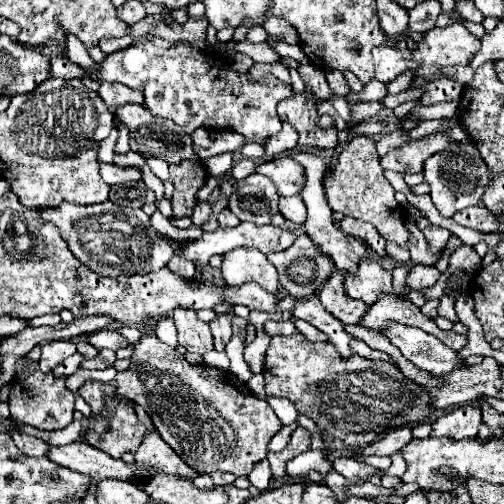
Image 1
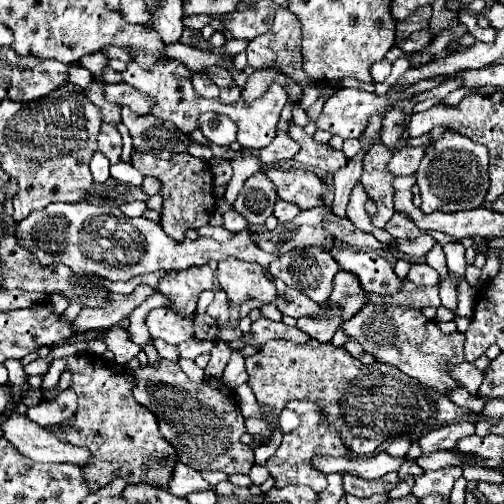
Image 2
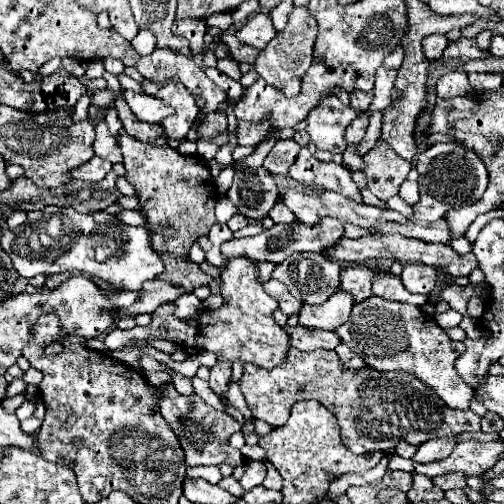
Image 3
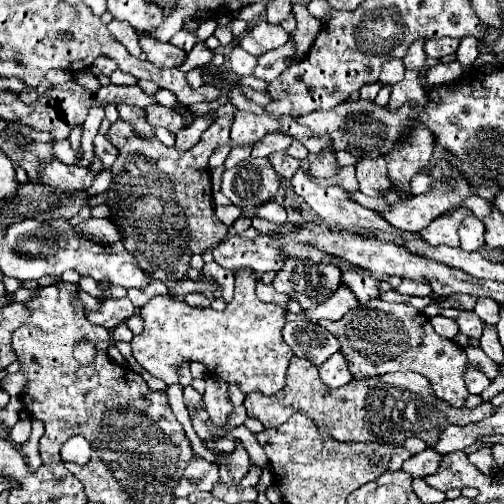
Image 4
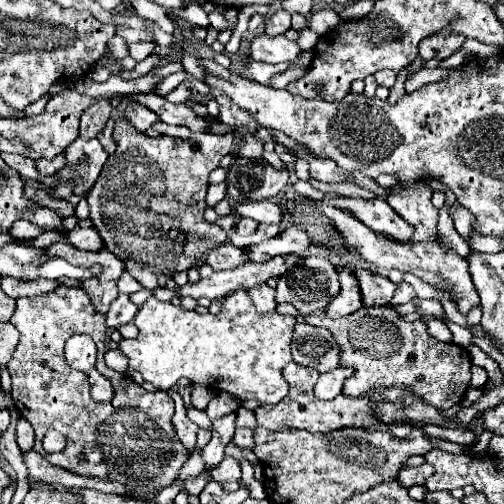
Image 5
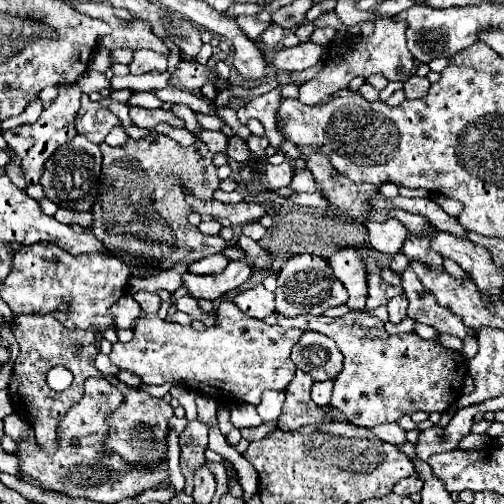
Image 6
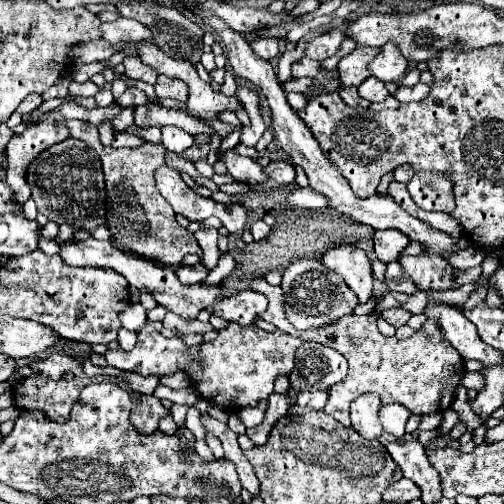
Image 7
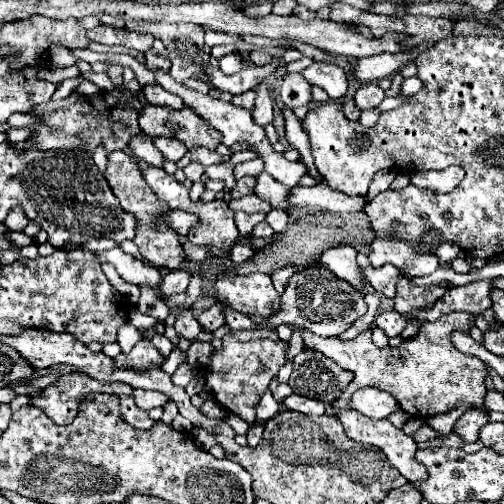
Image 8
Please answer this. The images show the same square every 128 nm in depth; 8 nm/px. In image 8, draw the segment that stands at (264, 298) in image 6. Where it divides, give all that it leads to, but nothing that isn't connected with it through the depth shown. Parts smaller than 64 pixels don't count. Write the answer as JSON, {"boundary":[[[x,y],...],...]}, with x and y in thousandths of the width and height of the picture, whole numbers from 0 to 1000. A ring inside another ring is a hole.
{"boundary":[[[425,603],[425,607],[409,611],[409,615],[389,631],[393,643],[397,643],[397,651],[401,651],[405,659],[425,659],[429,651],[437,651],[440,639],[444,639],[444,623],[440,623],[444,611],[448,611],[444,603]]]}

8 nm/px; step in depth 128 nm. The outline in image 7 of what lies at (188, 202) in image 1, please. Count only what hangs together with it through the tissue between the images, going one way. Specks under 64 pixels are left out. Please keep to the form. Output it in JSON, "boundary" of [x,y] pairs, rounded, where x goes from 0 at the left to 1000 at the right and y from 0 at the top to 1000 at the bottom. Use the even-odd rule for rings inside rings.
{"boundary":[[[131,238],[131,250],[143,274],[159,274],[175,290],[183,290],[202,317],[210,389],[214,389],[210,433],[214,433],[214,456],[226,468],[230,488],[242,488],[250,500],[254,496],[270,500],[313,524],[341,524],[341,528],[353,528],[369,504],[401,504],[401,492],[393,488],[385,468],[373,468],[373,456],[349,440],[341,409],[310,377],[306,337],[325,325],[325,306],[329,306],[325,290],[306,290],[298,282],[290,282],[278,294],[202,290],[190,270],[187,278],[183,274],[171,278],[171,262],[179,254],[190,258],[190,250],[159,238]],[[389,286],[381,290],[381,294],[373,294],[361,310],[365,313],[373,313],[377,321],[389,321],[389,317],[397,317],[397,313],[409,313],[413,310],[413,294],[417,294],[417,286],[409,286],[409,290],[401,290],[401,294],[393,294]]]}

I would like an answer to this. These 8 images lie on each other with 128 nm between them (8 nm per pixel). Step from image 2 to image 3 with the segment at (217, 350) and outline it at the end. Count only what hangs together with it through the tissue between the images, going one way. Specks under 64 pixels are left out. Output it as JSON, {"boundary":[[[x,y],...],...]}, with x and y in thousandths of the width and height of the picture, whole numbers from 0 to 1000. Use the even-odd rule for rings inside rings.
{"boundary":[[[448,718],[448,726],[437,726],[429,722],[421,734],[417,734],[417,770],[421,778],[433,786],[433,790],[444,790],[448,778],[452,778],[452,762],[456,762],[456,722]]]}

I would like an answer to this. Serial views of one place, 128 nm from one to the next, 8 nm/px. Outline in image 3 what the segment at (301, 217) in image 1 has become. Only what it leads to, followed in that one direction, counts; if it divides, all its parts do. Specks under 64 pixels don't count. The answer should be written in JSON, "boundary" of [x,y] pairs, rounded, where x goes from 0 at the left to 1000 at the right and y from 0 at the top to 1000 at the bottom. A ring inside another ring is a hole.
{"boundary":[[[552,397],[552,401],[548,401],[548,409],[540,413],[540,421],[532,421],[532,429],[536,429],[548,444],[556,444],[556,440],[571,444],[571,440],[579,440],[579,437],[583,437],[583,425],[563,409],[563,401],[560,401],[560,397]]]}

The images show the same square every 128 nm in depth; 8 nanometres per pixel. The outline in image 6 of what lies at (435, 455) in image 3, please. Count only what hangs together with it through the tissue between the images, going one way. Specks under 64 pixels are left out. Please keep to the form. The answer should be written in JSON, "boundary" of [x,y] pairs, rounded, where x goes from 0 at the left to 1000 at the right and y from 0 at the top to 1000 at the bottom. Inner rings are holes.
{"boundary":[[[821,940],[810,944],[810,948],[802,948],[802,952],[794,952],[794,956],[778,968],[778,976],[782,976],[782,980],[794,980],[794,984],[813,984],[813,980],[833,976],[833,972],[837,972],[833,948],[825,948]]]}

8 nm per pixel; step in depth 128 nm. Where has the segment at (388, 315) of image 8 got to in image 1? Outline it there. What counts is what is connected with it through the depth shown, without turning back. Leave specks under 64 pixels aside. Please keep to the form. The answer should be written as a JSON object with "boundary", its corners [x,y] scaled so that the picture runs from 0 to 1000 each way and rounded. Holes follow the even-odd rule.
{"boundary":[[[821,524],[810,540],[810,571],[813,575],[841,575],[853,571],[869,560],[873,536],[865,528],[841,528],[841,524]]]}

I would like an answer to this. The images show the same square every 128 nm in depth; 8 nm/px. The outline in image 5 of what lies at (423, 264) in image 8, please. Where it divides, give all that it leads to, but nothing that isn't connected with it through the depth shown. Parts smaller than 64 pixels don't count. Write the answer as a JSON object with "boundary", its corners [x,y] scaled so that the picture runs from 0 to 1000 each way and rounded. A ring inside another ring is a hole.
{"boundary":[[[679,389],[679,393],[655,393],[647,397],[647,405],[698,421],[698,429],[706,429],[718,444],[738,452],[738,460],[746,460],[750,468],[770,468],[774,476],[790,476],[798,484],[810,480],[817,468],[817,448],[806,444],[786,421],[778,421],[766,397],[754,393],[722,397],[722,393]]]}

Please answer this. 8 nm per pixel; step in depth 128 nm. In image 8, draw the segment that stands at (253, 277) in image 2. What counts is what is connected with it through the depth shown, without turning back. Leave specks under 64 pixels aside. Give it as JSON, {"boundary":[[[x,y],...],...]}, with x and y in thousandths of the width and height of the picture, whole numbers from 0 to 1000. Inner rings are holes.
{"boundary":[[[460,667],[440,671],[440,694],[421,702],[417,722],[409,726],[409,762],[425,774],[425,794],[476,825],[496,845],[508,841],[504,810],[516,798],[516,786],[532,774],[536,754],[552,742],[552,734],[567,722],[567,690],[571,679],[544,679],[540,671],[516,671],[496,679],[472,679]],[[294,671],[278,675],[258,702],[238,702],[226,710],[234,726],[254,726],[254,730],[270,730],[270,734],[294,734],[294,730],[317,730],[321,726],[321,706],[317,698],[302,687],[302,679]]]}

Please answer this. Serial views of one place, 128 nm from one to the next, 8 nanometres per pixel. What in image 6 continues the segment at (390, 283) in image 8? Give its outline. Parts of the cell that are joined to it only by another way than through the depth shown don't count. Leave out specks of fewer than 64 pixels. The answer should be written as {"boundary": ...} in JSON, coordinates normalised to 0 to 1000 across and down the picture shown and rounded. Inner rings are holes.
{"boundary":[[[806,528],[806,536],[798,540],[798,571],[813,599],[810,627],[817,635],[841,639],[865,651],[869,659],[885,659],[913,675],[921,675],[925,667],[940,667],[940,671],[948,667],[929,647],[921,647],[921,639],[901,619],[889,619],[889,611],[873,607],[845,571],[837,571],[837,560],[829,556],[825,540],[813,528]]]}

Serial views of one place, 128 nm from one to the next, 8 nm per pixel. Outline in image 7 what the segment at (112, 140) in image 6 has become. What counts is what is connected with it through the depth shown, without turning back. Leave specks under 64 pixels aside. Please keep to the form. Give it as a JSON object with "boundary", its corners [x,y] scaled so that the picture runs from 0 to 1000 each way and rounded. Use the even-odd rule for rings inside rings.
{"boundary":[[[230,262],[226,266],[226,290],[230,294],[238,294],[238,290],[254,290],[254,294],[274,294],[278,286],[286,286],[290,278],[286,274],[278,274],[278,270],[270,270],[266,262]]]}

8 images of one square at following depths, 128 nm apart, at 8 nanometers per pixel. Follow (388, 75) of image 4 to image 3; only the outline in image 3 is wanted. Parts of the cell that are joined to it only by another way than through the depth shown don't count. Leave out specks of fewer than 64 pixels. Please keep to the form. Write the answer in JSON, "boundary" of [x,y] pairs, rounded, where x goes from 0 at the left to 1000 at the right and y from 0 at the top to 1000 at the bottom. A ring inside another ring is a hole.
{"boundary":[[[790,91],[790,95],[762,119],[762,131],[766,131],[770,139],[778,139],[778,135],[794,135],[798,119],[802,119],[802,99],[798,99],[798,91]]]}

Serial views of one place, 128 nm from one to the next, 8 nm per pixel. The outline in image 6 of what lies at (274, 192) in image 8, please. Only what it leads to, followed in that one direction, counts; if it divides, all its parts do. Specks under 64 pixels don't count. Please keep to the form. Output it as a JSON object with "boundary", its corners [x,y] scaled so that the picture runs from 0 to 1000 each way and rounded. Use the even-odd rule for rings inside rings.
{"boundary":[[[401,258],[401,266],[393,270],[397,278],[409,282],[409,290],[421,298],[421,302],[437,302],[437,306],[448,306],[448,294],[456,286],[452,270],[444,270],[440,262],[421,262],[421,258]]]}

